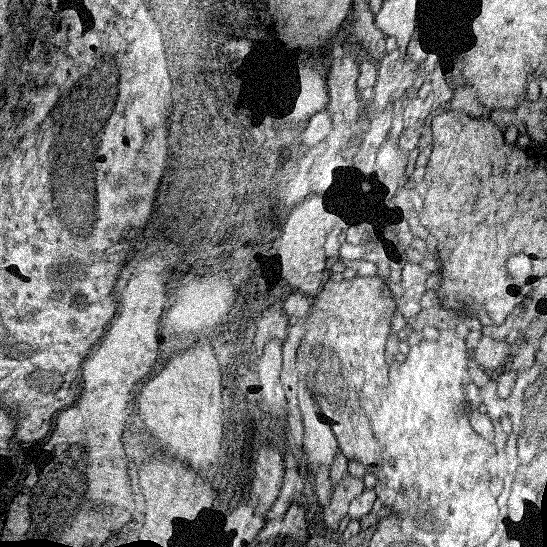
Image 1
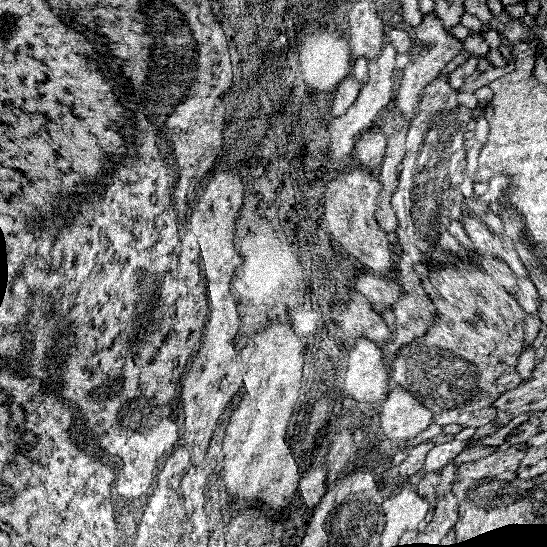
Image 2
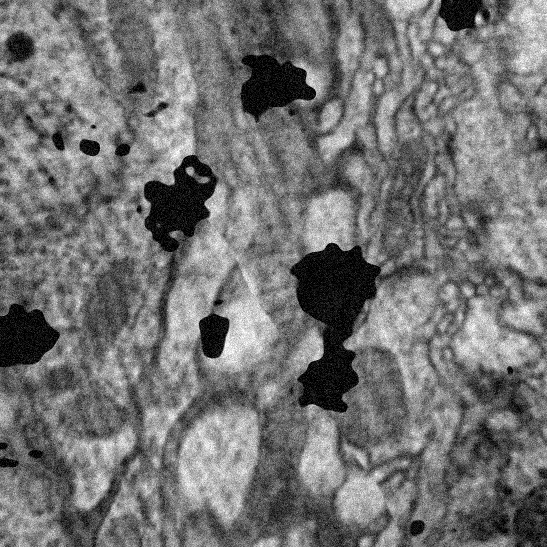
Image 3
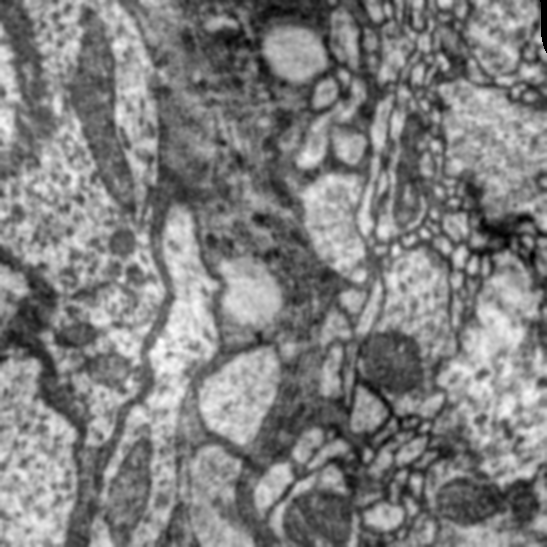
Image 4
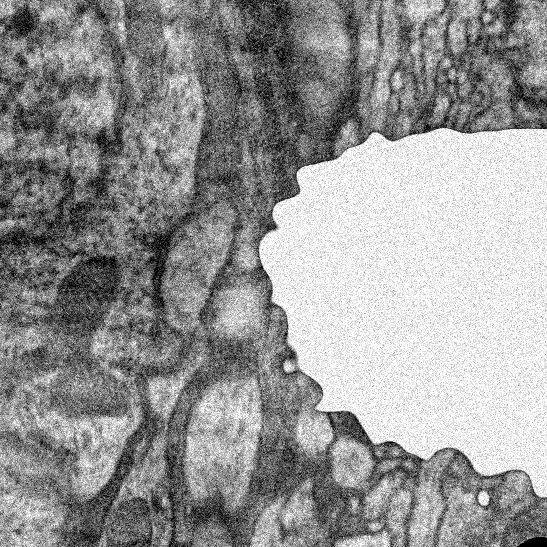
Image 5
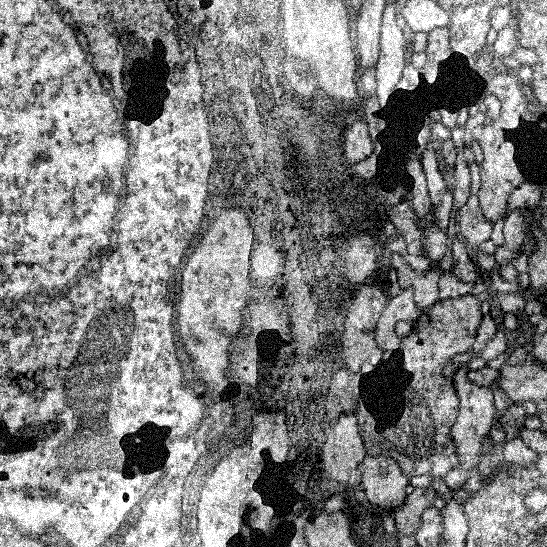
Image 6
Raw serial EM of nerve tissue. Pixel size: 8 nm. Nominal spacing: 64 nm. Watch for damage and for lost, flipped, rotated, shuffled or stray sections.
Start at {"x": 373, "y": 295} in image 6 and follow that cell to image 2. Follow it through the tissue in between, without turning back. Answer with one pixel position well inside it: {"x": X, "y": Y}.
{"x": 377, "y": 289}

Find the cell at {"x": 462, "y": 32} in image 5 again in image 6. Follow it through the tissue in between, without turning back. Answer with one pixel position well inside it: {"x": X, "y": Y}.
{"x": 469, "y": 24}

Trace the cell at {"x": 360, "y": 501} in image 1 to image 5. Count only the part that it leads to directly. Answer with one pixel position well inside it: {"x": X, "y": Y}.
{"x": 400, "y": 506}

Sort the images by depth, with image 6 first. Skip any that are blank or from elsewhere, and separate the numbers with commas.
6, 5, 3, 2, 4, 1

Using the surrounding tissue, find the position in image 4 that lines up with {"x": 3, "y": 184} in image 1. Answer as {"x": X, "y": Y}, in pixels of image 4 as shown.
{"x": 54, "y": 168}

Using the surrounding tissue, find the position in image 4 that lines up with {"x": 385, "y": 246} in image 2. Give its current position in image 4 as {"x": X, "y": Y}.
{"x": 364, "y": 248}

